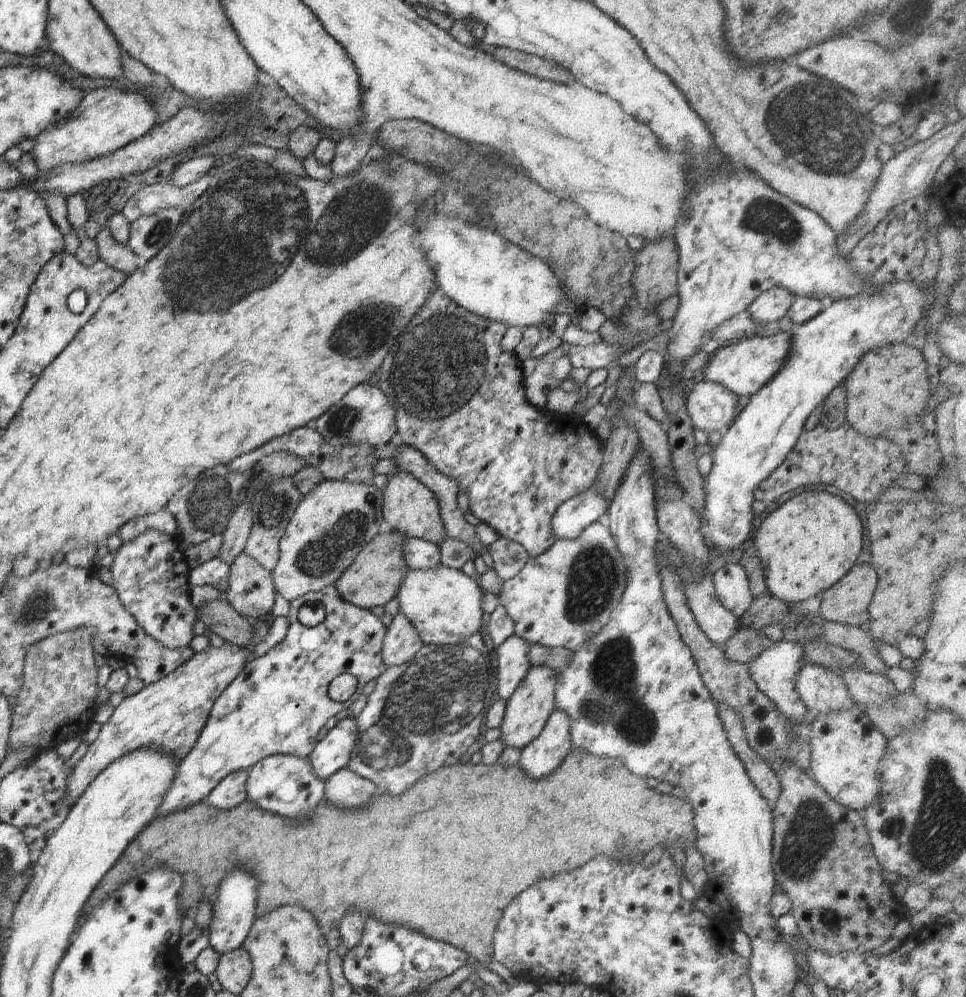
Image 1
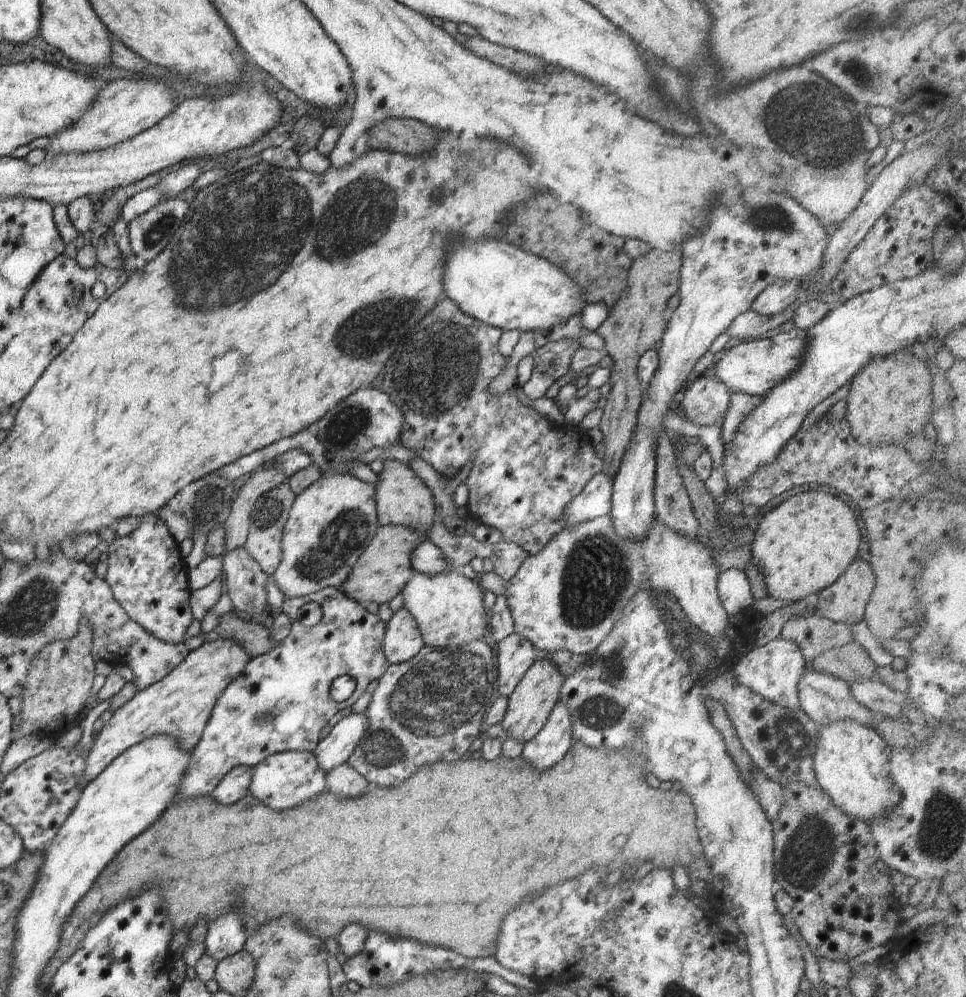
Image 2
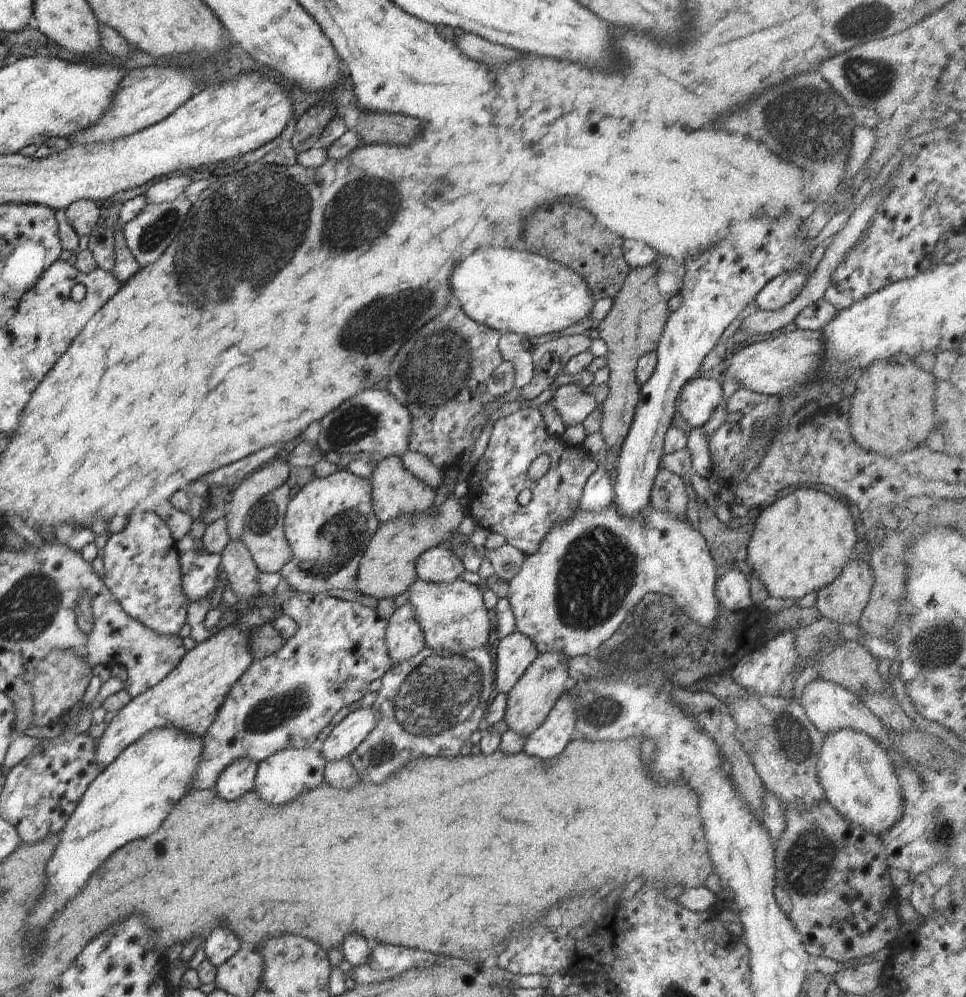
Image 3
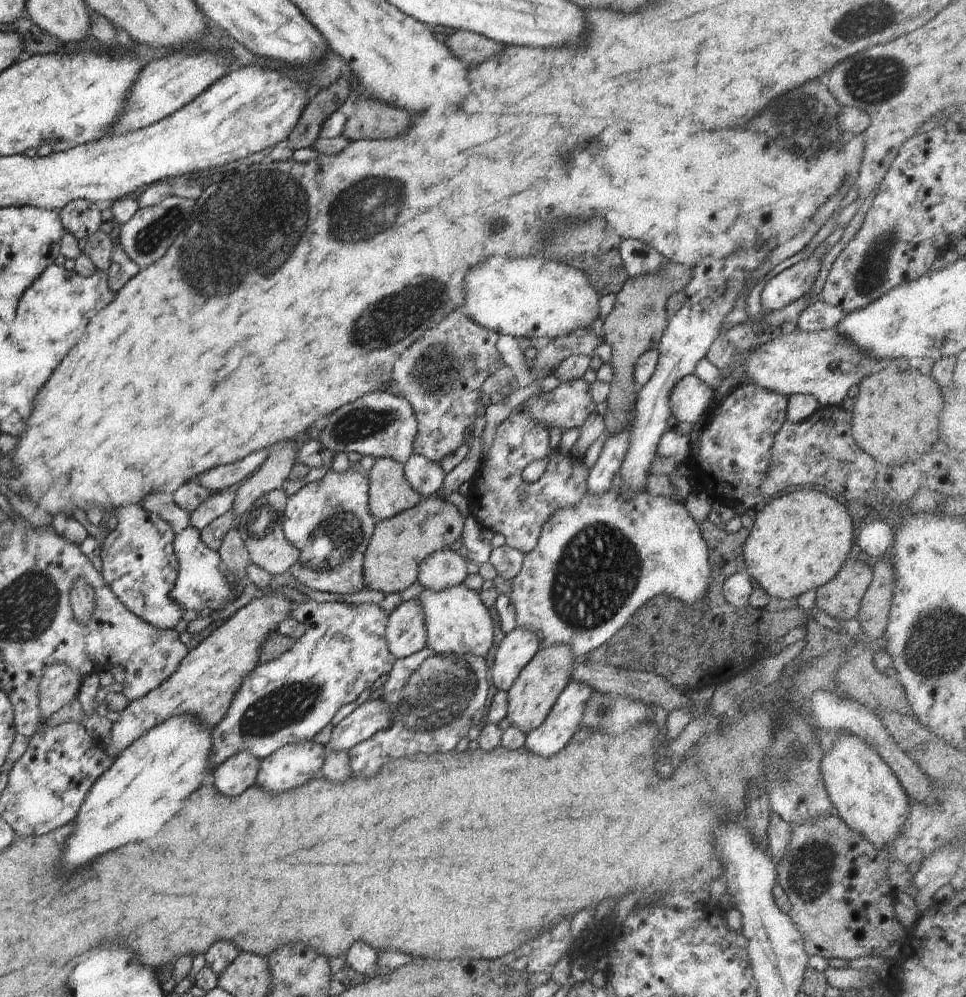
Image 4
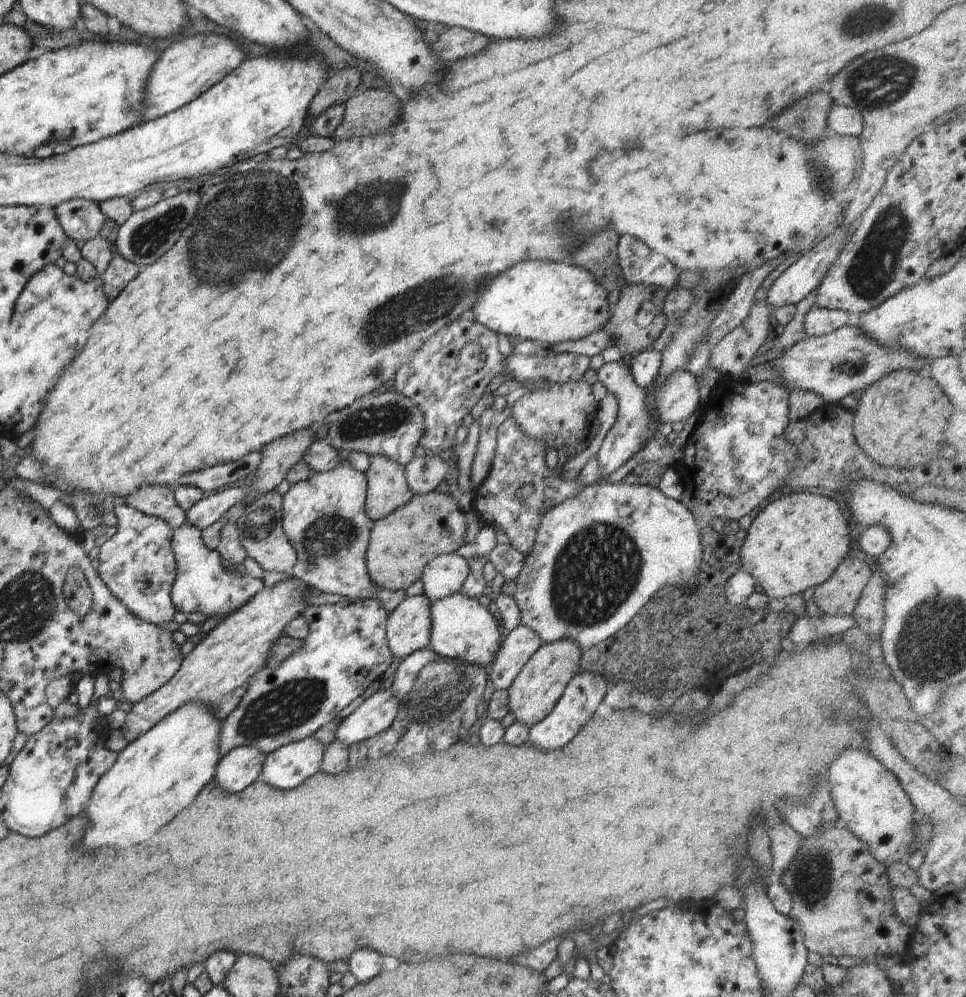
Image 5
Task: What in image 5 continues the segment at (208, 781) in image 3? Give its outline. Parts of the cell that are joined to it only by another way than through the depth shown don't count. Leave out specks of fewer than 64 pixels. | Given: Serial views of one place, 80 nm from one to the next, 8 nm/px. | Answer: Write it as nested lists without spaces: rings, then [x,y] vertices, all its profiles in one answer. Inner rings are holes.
[[[378,599],[308,605],[300,617],[309,624],[309,635],[302,648],[281,662],[279,667],[266,666],[249,678],[246,694],[222,721],[218,749],[221,757],[238,747],[254,747],[267,755],[288,743],[312,737],[321,726],[335,720],[338,712],[356,700],[374,680],[382,679],[393,661],[387,641],[389,612]]]

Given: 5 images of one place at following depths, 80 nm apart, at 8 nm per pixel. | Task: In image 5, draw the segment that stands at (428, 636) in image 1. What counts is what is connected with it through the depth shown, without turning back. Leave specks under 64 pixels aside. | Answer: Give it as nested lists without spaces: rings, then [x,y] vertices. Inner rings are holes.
[[[461,592],[431,601],[430,646],[436,654],[444,658],[458,659],[470,666],[485,668],[492,664],[496,651],[500,648],[498,620],[478,600],[468,598]]]

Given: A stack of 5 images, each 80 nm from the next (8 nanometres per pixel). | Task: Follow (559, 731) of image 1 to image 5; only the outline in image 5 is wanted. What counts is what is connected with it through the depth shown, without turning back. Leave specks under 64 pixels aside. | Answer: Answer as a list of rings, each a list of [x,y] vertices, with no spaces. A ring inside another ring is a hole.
[[[578,672],[564,689],[557,705],[540,722],[529,728],[529,740],[538,748],[556,750],[566,746],[590,718],[608,690],[607,682],[596,673]]]

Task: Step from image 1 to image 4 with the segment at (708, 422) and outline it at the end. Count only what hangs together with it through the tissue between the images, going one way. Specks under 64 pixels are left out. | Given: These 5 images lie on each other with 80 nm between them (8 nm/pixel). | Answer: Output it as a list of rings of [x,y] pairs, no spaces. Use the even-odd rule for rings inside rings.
[[[696,375],[682,377],[672,387],[669,394],[671,414],[679,422],[690,422],[694,425],[704,418],[710,404],[715,400],[716,391]]]

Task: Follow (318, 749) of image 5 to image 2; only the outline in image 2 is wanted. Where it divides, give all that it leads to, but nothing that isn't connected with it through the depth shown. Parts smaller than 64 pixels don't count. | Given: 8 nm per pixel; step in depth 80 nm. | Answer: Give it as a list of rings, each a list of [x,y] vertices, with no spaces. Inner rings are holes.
[[[284,751],[271,754],[253,768],[249,790],[275,811],[288,810],[328,790],[325,773],[313,752]]]

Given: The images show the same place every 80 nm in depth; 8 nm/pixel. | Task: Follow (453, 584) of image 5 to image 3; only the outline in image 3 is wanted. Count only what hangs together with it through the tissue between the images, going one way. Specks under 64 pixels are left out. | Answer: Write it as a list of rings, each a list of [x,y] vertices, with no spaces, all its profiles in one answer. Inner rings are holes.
[[[438,546],[423,552],[416,559],[417,578],[427,583],[448,583],[460,579],[464,565],[450,549]]]

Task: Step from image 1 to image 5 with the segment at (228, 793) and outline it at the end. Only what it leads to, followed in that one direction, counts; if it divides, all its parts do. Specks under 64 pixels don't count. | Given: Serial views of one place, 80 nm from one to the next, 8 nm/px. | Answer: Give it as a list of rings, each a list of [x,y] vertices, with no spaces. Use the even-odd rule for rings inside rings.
[[[254,747],[232,749],[221,758],[214,779],[223,789],[240,792],[258,780],[265,756],[262,751]]]

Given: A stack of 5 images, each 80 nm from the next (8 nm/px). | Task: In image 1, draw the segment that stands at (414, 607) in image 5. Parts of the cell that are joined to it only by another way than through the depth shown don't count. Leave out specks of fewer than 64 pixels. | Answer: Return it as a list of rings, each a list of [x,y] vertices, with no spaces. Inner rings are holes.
[[[399,611],[393,616],[383,640],[382,658],[388,667],[410,662],[422,653],[424,644],[412,623]]]

